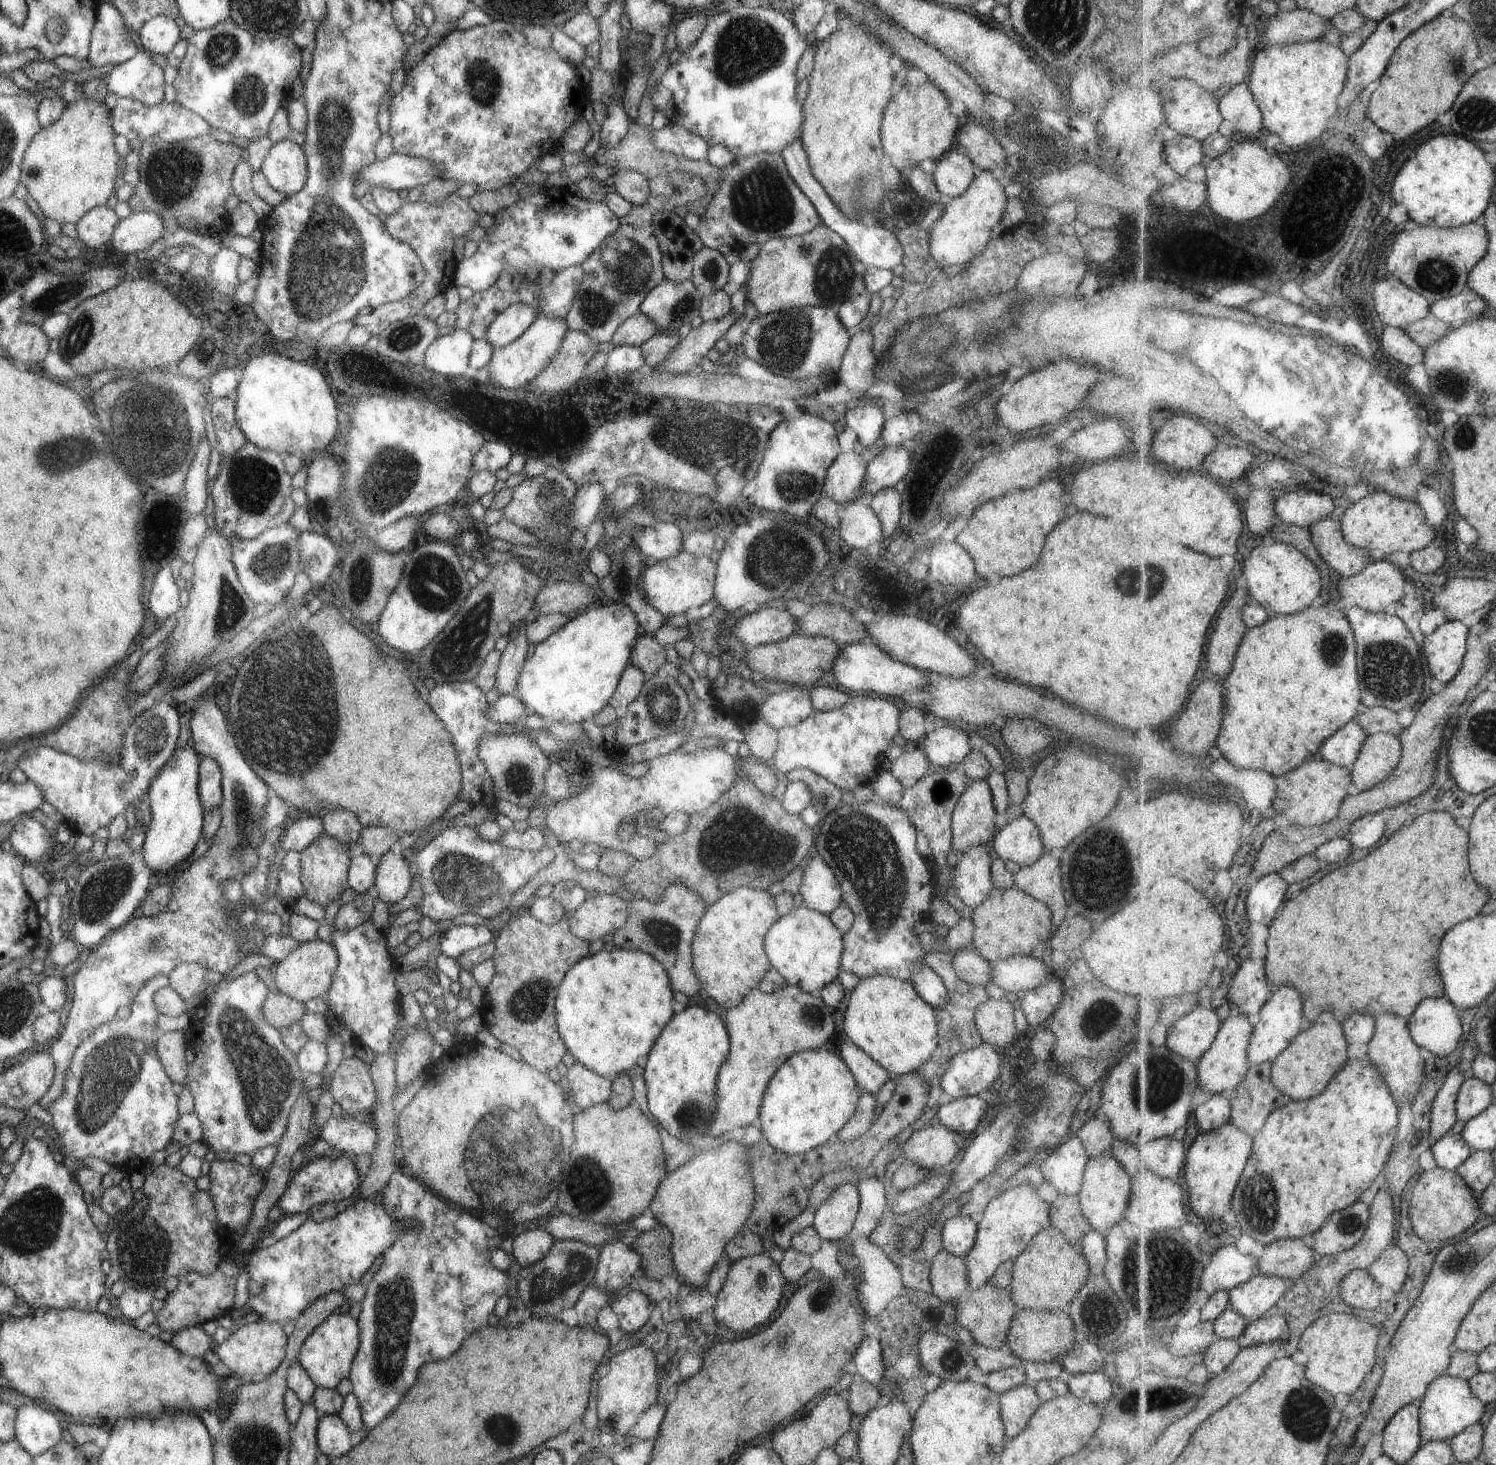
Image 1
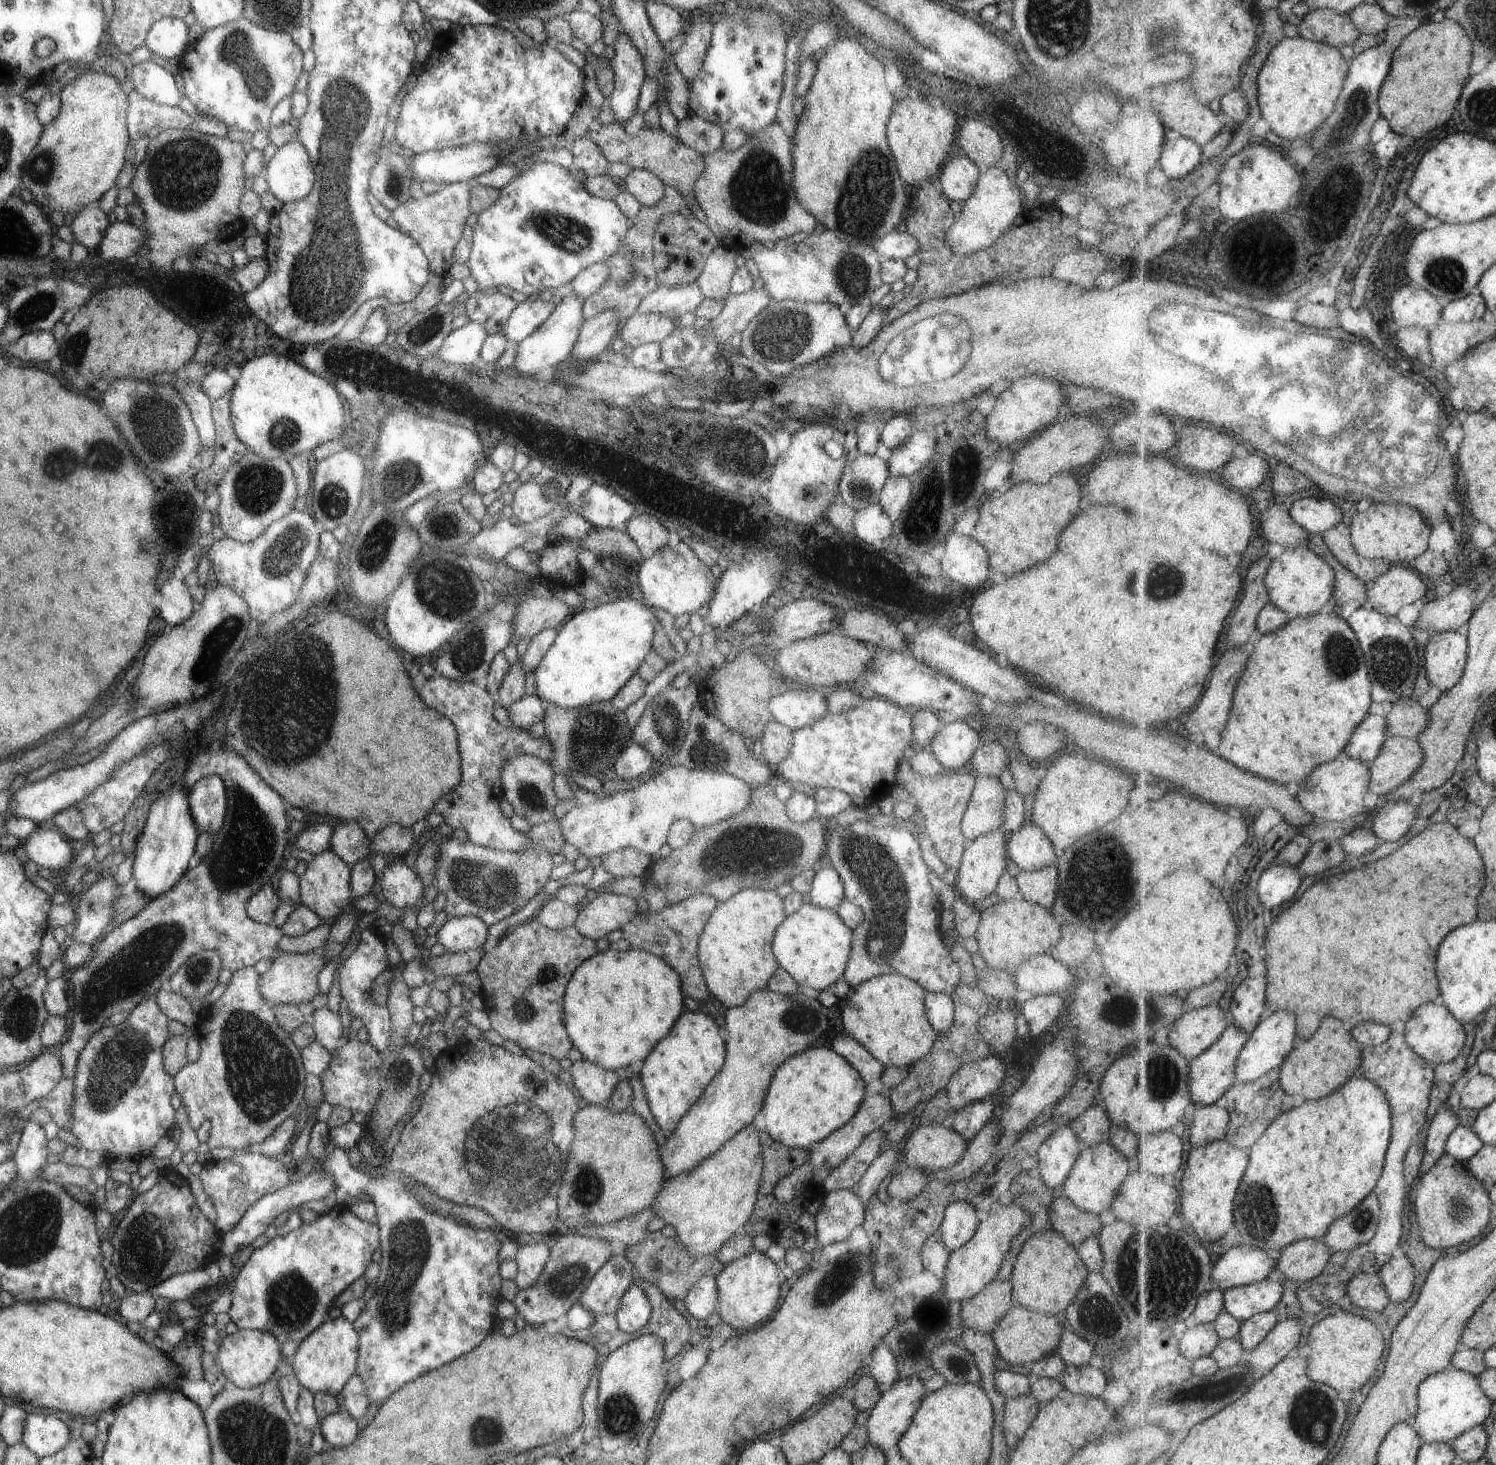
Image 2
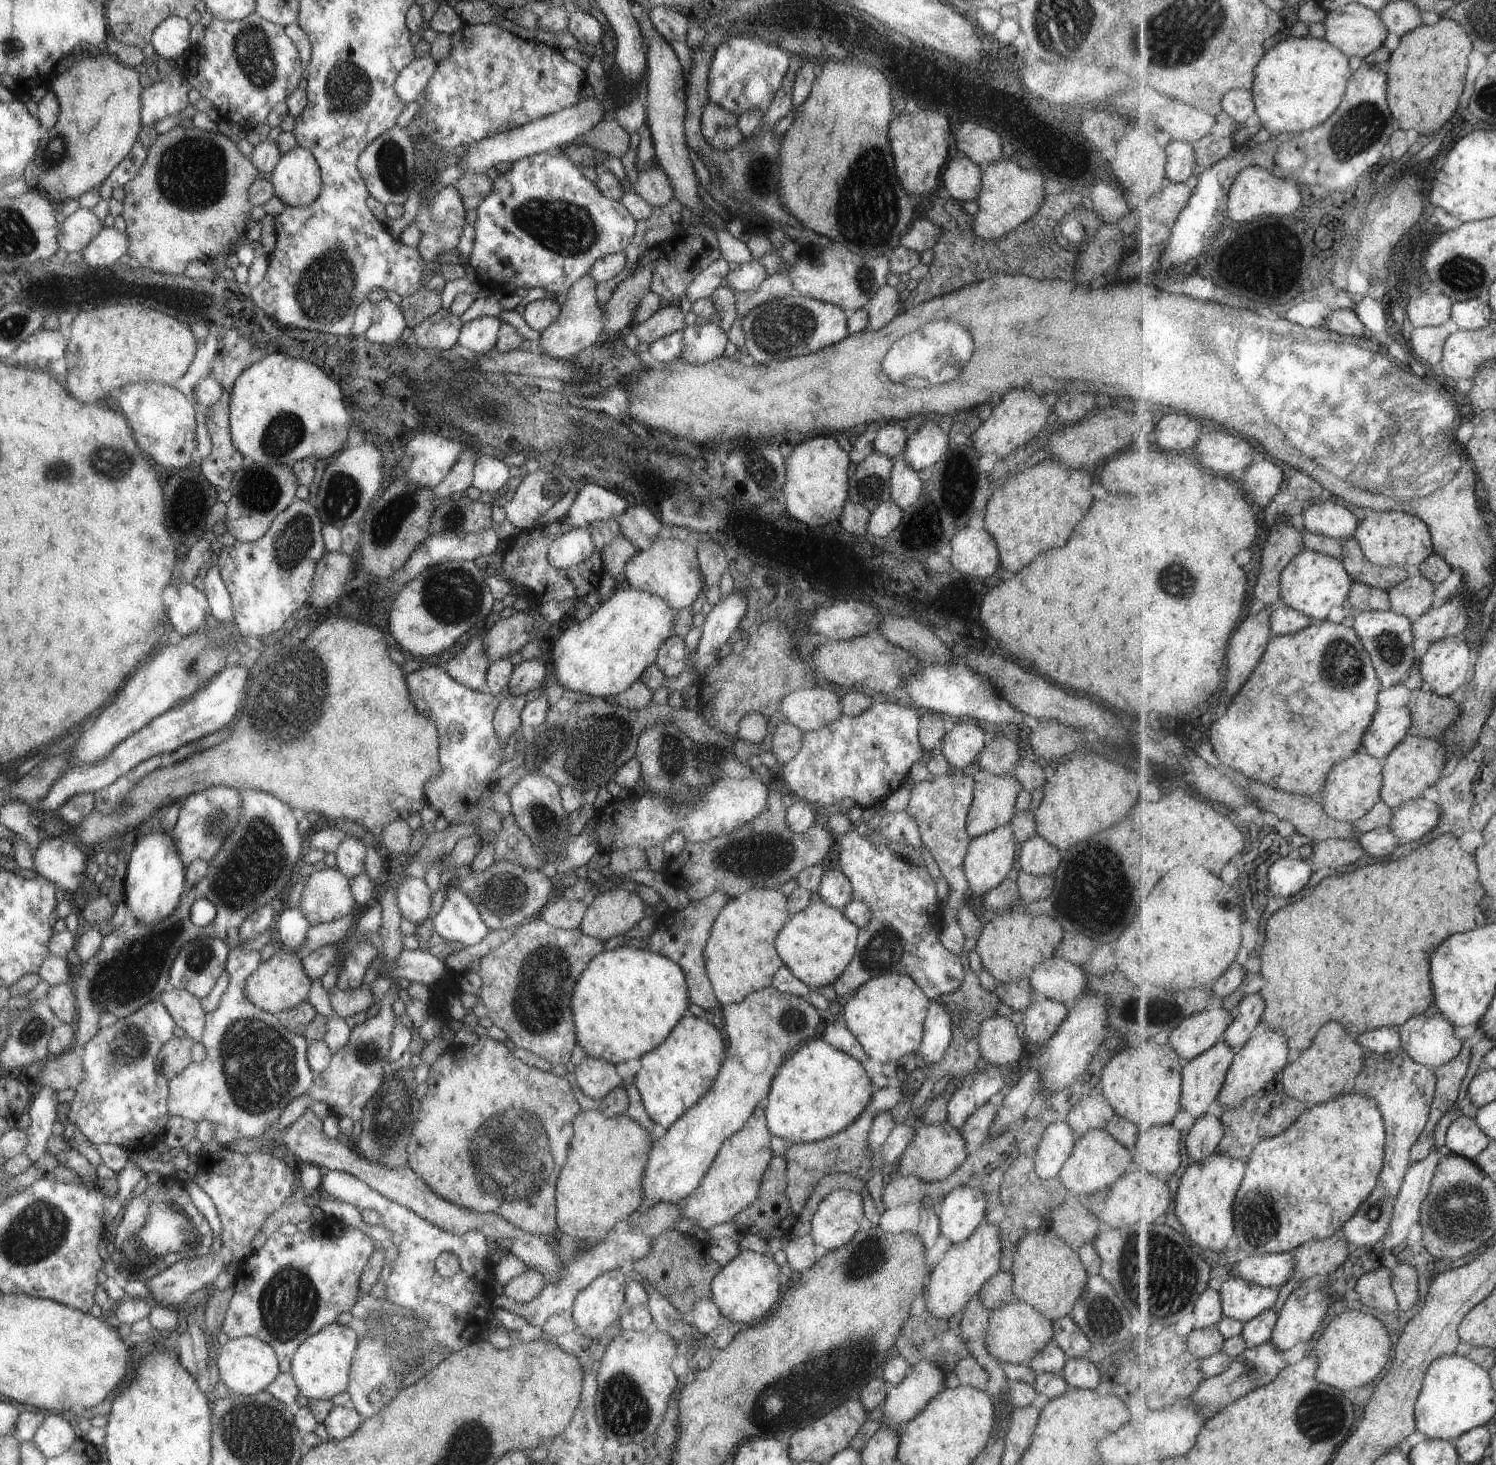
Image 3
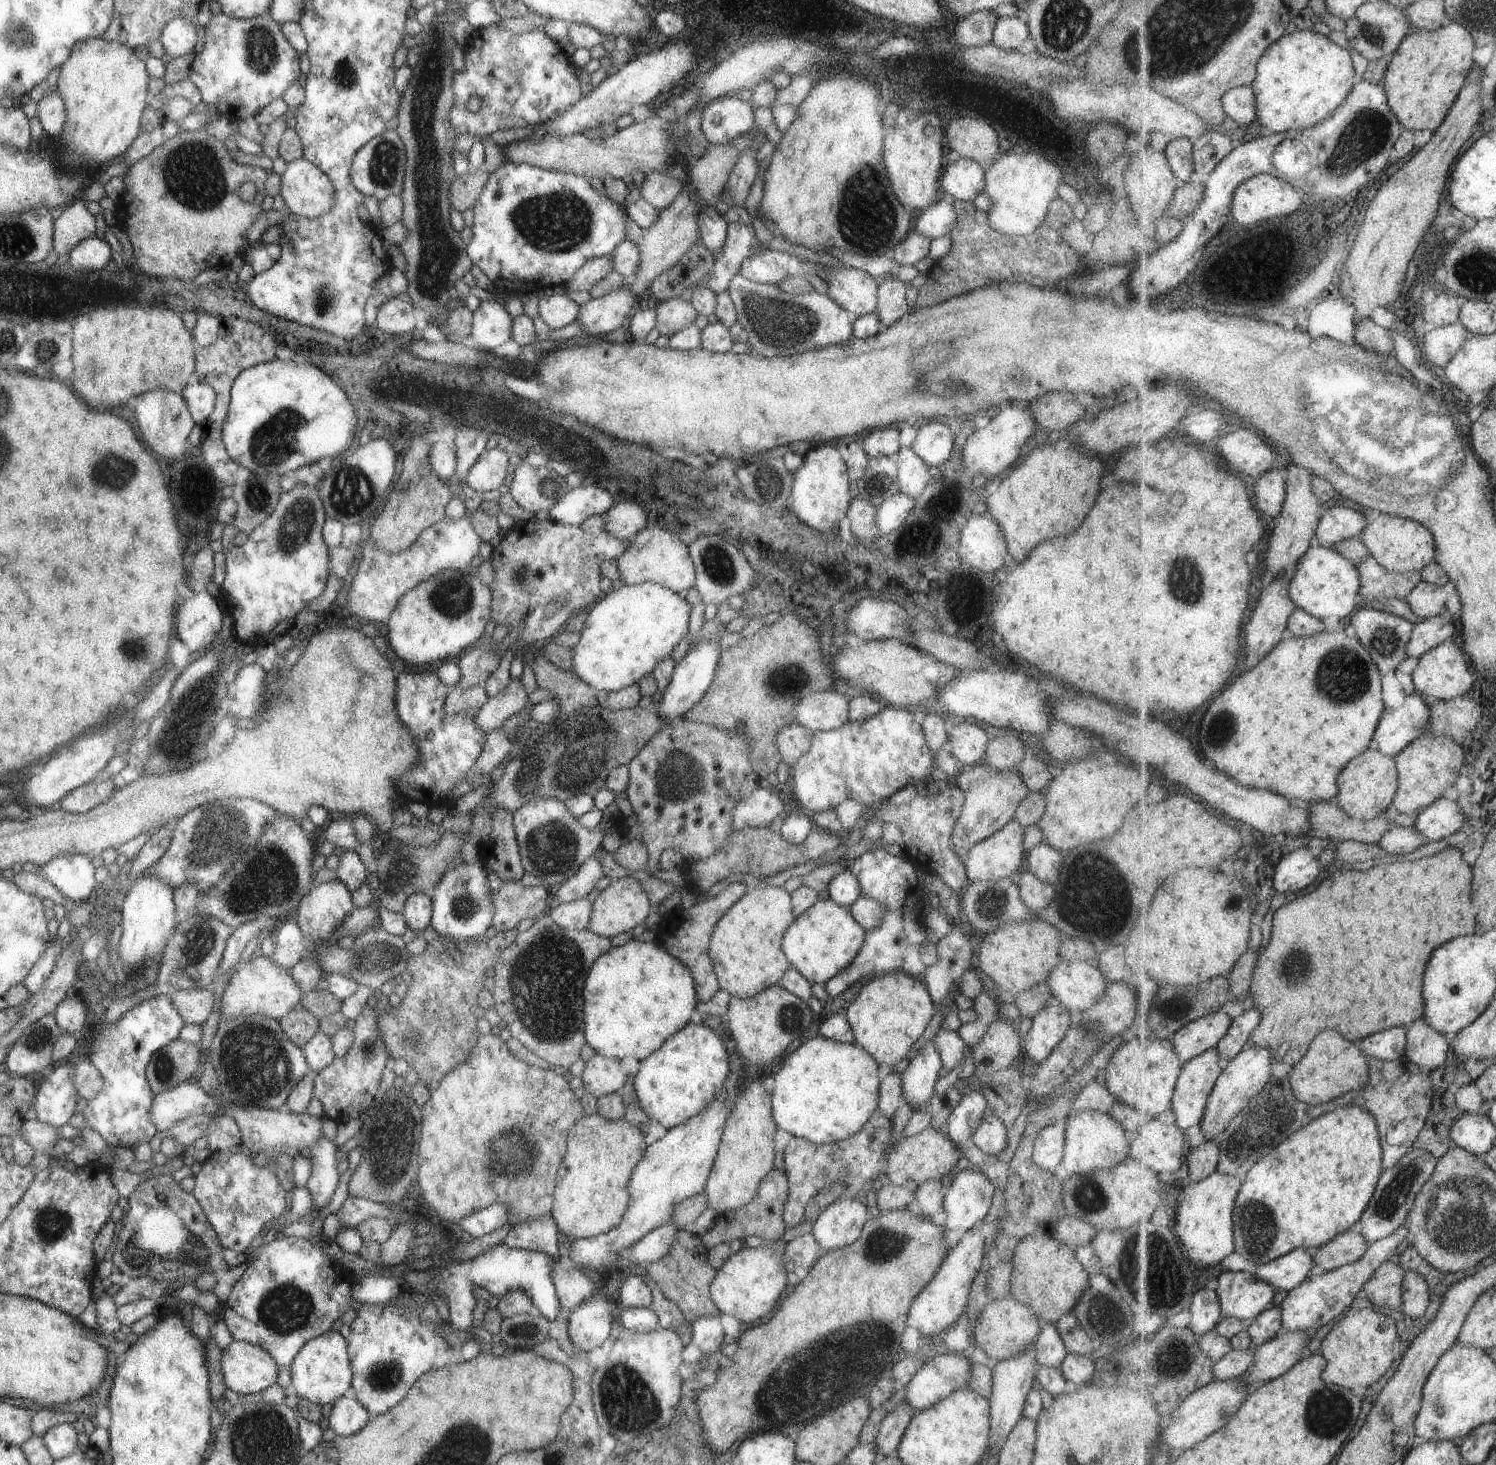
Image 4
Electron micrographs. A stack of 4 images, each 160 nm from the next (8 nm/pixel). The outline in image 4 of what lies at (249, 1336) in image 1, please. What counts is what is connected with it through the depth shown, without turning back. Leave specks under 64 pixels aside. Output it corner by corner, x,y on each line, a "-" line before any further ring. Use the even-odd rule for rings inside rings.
232,1340
220,1352
220,1371
230,1397
258,1393
275,1383
277,1365
264,1348

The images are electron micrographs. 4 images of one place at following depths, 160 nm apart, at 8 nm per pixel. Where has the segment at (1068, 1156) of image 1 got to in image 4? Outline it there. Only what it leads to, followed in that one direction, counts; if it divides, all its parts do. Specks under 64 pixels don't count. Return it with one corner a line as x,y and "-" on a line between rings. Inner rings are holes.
1057,1120
1044,1126
1035,1137
1031,1160
1041,1170
1053,1172
1061,1160
1064,1143
1064,1121

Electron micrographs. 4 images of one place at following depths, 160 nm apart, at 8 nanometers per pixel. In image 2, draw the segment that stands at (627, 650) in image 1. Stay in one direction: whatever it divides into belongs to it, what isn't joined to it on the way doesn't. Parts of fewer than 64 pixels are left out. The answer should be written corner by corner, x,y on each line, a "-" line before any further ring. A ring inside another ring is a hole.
628,597
573,611
532,671
535,696
560,709
610,701
652,650
657,624
650,608

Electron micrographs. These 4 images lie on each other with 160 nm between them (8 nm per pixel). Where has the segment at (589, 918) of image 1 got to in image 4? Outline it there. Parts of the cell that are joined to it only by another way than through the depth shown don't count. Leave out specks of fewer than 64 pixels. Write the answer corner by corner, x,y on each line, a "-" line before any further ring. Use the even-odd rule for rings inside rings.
628,877
614,879
605,889
599,891
599,895
592,902
592,911
586,928
593,934
610,939
616,934
627,932
637,924
643,923
650,909
650,903
639,880

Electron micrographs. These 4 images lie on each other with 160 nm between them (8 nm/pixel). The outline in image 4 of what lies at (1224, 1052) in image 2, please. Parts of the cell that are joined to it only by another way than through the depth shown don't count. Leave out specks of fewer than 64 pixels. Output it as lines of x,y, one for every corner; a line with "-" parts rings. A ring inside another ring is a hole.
1216,1048
1209,1049
1206,1053
1184,1063
1182,1073
1178,1078
1174,1100
1172,1101
1172,1110
1169,1115
1169,1118
1183,1130
1193,1128
1193,1126
1200,1126
1203,1115
1206,1113
1207,1103
1210,1101
1210,1094
1213,1092
1219,1077
1222,1076
1224,1067
1225,1063
1223,1063

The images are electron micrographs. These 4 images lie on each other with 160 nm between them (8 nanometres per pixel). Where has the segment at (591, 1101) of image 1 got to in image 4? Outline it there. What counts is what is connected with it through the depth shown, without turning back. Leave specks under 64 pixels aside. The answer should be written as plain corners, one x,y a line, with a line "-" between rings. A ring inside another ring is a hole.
599,1053
584,1062
580,1078
585,1092
596,1097
617,1092
627,1080
616,1058

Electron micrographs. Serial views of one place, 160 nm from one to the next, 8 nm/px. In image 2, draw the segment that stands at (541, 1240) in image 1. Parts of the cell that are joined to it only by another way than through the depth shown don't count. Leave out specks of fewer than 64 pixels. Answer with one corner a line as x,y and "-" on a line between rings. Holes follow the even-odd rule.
545,1238
540,1242
533,1242
533,1244
518,1245
514,1256
516,1273
512,1278
518,1290
531,1286
538,1279
547,1262
550,1244
550,1238

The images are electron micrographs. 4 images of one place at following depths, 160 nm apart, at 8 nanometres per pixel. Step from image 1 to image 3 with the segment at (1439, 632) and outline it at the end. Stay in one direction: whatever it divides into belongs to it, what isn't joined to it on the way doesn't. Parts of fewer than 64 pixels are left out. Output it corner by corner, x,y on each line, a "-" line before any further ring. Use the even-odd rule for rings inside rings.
1447,637
1431,644
1418,668
1424,687
1451,696
1463,684
1471,683
1475,674
1472,649
1472,645
1457,637

